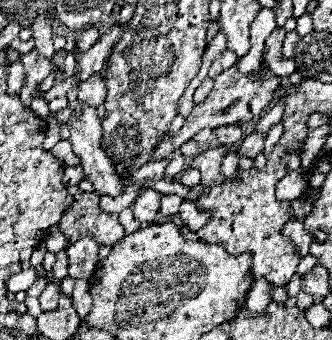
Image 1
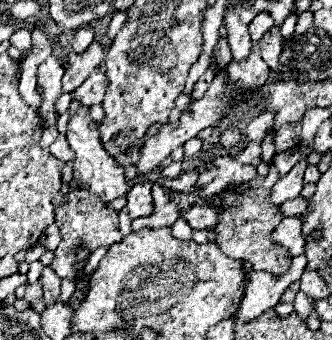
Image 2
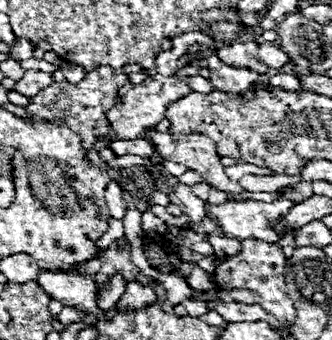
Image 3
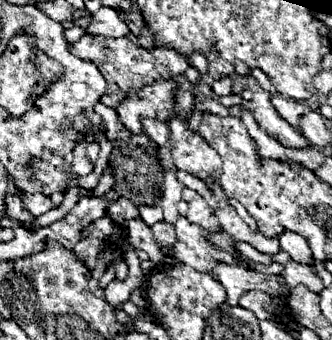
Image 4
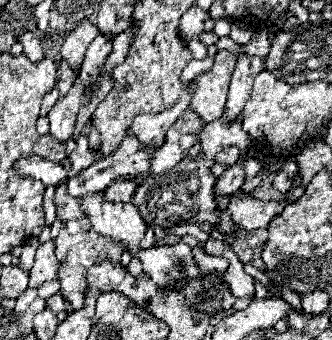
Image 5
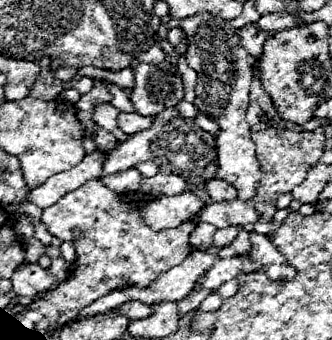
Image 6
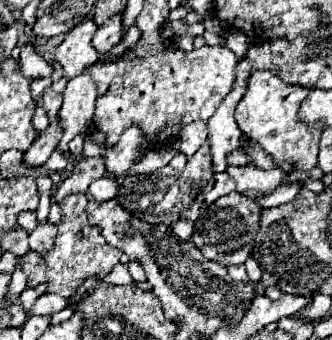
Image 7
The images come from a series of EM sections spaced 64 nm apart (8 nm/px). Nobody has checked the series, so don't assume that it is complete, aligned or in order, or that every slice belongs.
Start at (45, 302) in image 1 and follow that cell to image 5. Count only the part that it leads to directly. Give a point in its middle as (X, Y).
(46, 269)

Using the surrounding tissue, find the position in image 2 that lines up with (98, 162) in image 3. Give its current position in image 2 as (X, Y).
(142, 234)

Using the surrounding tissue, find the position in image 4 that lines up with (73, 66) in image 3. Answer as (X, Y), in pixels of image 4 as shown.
(145, 32)

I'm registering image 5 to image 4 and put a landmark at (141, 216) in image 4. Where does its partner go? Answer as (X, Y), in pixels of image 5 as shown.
(218, 179)

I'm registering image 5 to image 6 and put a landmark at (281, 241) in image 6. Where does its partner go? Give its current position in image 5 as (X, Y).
(32, 189)

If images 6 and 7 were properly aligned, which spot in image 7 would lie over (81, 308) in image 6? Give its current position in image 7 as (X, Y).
(143, 10)

